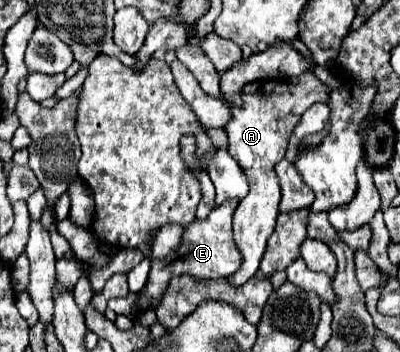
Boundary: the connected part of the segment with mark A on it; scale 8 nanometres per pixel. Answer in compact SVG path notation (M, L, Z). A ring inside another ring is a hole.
M303 73L291 79L255 81L243 87L241 97L243 97L241 107L231 105L227 101L231 109L231 119L223 127L223 131L229 137L227 151L233 155L233 159L239 163L239 167L249 179L249 193L245 199L241 199L233 215L233 237L235 237L237 249L243 255L241 267L231 277L227 277L227 281L233 287L243 285L259 271L259 263L263 259L267 239L275 229L275 221L279 215L279 201L281 201L281 187L273 167L285 157L289 135L293 127L299 123L301 115L313 103L329 103L329 87L323 85L313 73Z

